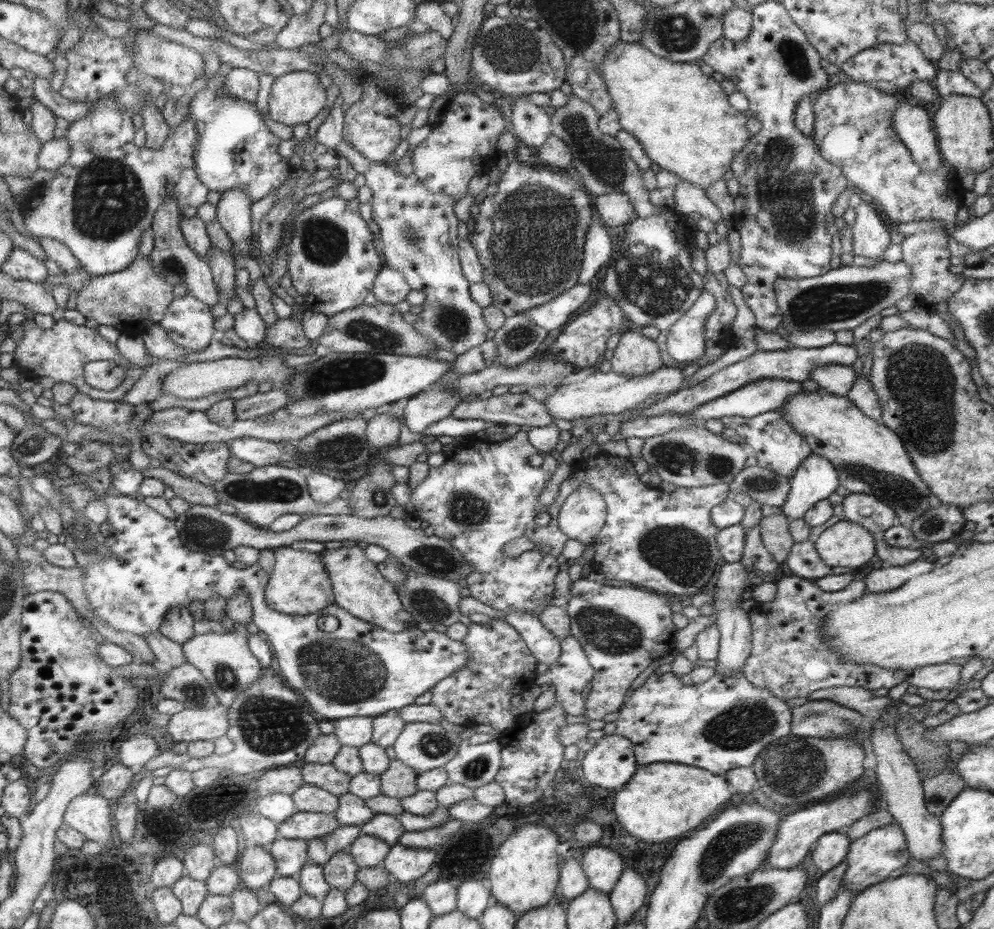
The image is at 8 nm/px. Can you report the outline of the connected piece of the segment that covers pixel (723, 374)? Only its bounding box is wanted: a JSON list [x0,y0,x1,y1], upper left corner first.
[640,343,857,417]

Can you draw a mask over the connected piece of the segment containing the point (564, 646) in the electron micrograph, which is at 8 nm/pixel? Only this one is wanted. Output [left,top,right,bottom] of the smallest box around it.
[534,636,592,716]

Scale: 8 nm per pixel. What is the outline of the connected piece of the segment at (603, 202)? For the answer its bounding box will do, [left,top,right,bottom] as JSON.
[594,191,636,227]

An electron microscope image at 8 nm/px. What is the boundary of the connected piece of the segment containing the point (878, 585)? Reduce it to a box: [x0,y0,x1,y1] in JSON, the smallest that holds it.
[863,557,935,592]

